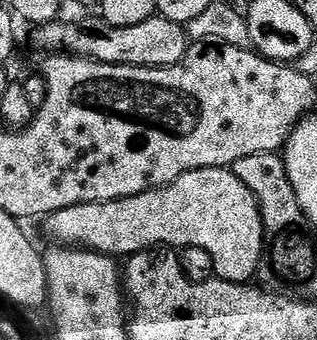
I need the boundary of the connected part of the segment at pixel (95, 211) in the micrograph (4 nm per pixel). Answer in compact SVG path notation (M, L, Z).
M204 167L188 171L166 187L154 187L135 197L106 203L71 205L48 216L47 223L58 244L88 248L100 255L128 257L137 254L138 251L150 249L194 247L197 251L206 251L209 254L209 259L213 262L212 274L218 279L226 279L229 283L248 284L257 274L261 254L265 248L265 230L259 205L251 189L247 189L247 185L243 185L243 181L239 181L239 177L235 177L235 173L227 167Z

